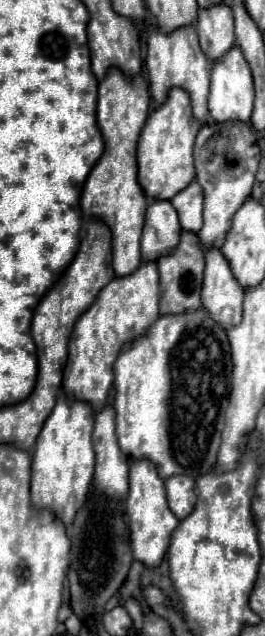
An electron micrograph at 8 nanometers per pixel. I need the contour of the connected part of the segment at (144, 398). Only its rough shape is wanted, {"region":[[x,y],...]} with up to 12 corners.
{"region":[[207,309],[113,365],[117,439],[163,479],[213,469],[231,391]]}

